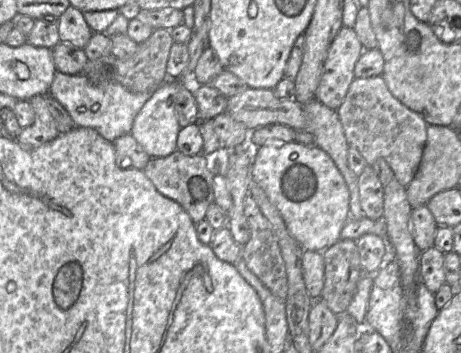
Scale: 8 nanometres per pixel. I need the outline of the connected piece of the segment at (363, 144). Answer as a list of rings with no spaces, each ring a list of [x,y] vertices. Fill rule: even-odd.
[[[382,76],[354,78],[336,111],[349,146],[355,147],[368,165],[378,158],[386,160],[399,183],[407,187],[418,171],[426,144],[424,119],[391,94]]]

